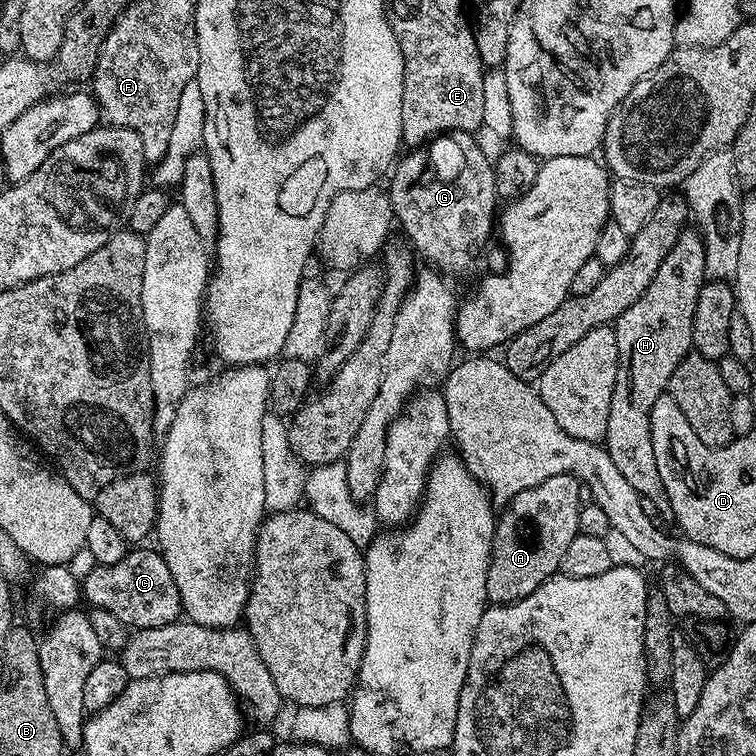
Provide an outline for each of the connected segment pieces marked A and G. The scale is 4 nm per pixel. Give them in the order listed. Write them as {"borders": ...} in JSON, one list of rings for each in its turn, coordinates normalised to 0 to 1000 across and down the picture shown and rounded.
{"borders":[[[[734,630],[722,632],[712,643],[701,643],[688,652],[687,665],[693,665],[693,672],[672,669],[665,679],[660,679],[656,689],[656,705],[651,713],[651,742],[643,759],[643,786],[651,799],[679,799],[712,780],[729,762],[741,757],[741,745],[749,734],[749,726],[759,712],[767,708],[766,677],[769,675],[767,652],[770,642],[761,630]]],[[[589,175],[554,196],[536,200],[522,213],[516,228],[519,245],[511,249],[522,295],[540,311],[538,321],[554,337],[557,333],[563,343],[573,344],[578,349],[573,351],[594,366],[614,365],[628,357],[630,332],[643,327],[651,312],[653,317],[653,298],[659,291],[656,225],[630,184],[622,175]]]]}

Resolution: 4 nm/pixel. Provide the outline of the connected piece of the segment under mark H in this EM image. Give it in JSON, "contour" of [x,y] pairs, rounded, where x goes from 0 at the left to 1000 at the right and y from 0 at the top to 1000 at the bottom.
{"contour":[[[906,304],[892,331],[881,336],[881,347],[870,352],[865,373],[854,378],[854,389],[849,389],[828,415],[819,418],[812,430],[820,478],[812,526],[807,526],[807,558],[798,586],[812,616],[817,616],[828,638],[839,643],[843,657],[858,668],[868,667],[869,679],[888,679],[889,671],[881,638],[876,627],[870,627],[870,606],[865,606],[860,553],[868,528],[882,520],[892,489],[897,489],[905,472],[917,464],[915,422],[926,381],[934,373],[934,357],[934,331],[926,307]]]}

